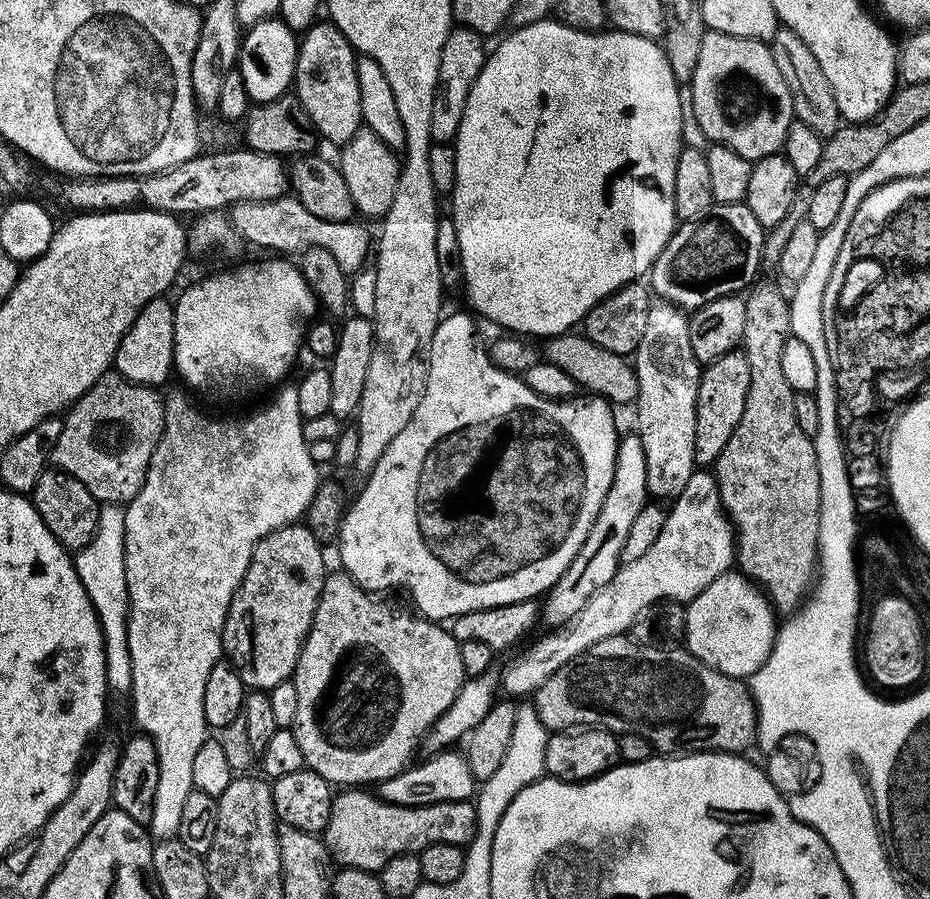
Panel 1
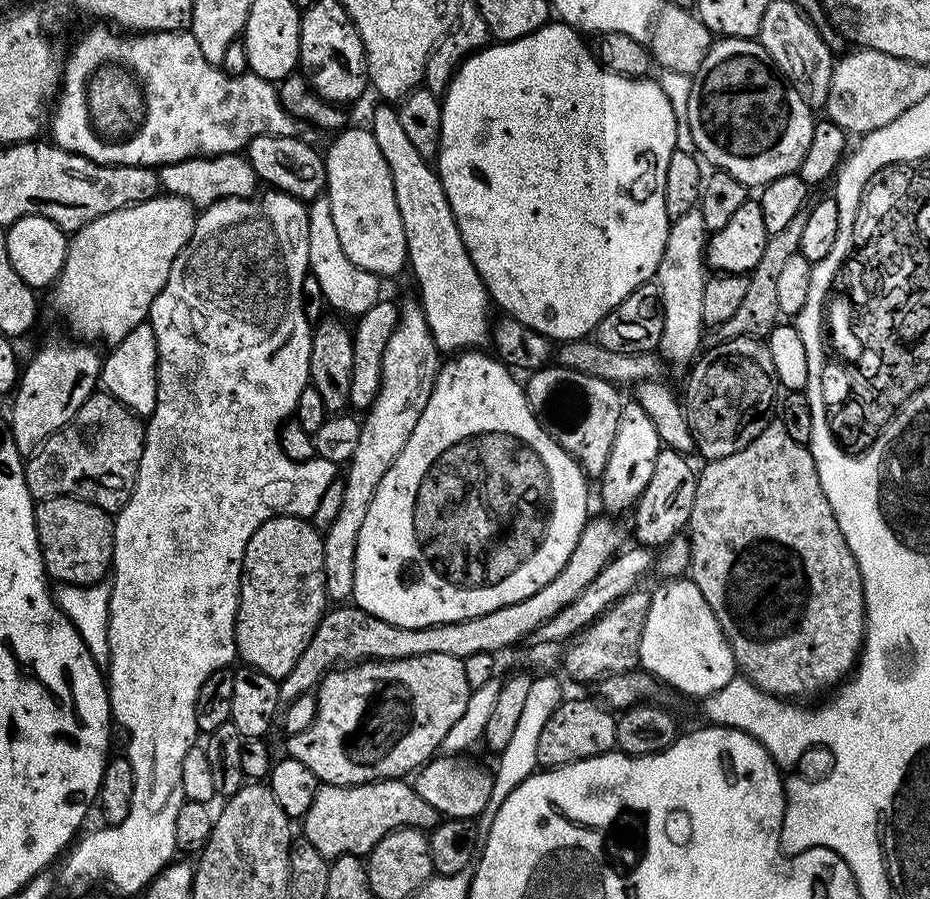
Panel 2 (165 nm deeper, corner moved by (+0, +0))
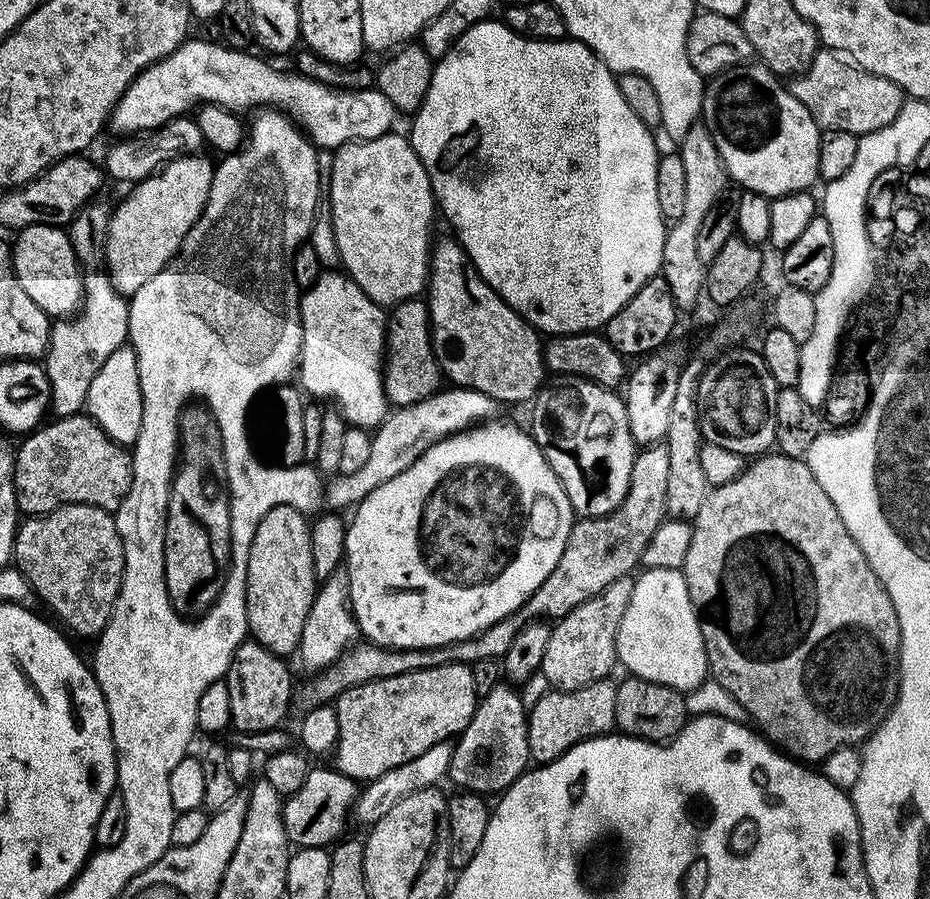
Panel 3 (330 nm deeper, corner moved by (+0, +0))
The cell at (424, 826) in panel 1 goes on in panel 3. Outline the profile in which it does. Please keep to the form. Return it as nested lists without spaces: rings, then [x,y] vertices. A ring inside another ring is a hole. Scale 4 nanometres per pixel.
[[[309,767],[302,790],[287,797],[284,802],[284,825],[289,841],[296,848],[328,848],[337,843],[345,835],[344,823],[350,820],[357,795],[357,781],[343,776],[335,767]]]

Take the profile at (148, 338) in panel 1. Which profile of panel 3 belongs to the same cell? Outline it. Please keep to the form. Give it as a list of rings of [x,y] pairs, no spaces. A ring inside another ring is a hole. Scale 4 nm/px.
[[[131,346],[114,350],[114,354],[102,362],[102,370],[98,370],[94,382],[90,382],[86,412],[114,443],[125,446],[136,443],[138,430],[142,430],[142,386],[138,378],[138,358]]]

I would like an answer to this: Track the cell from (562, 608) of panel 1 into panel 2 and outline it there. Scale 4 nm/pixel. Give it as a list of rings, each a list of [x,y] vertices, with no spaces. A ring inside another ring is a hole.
[[[638,402],[631,403],[620,409],[618,434],[614,434],[614,446],[610,446],[606,466],[598,480],[600,500],[612,512],[627,513],[635,505],[642,490],[646,490],[646,482],[654,475],[654,458],[658,458],[662,447],[658,430],[654,430],[654,422],[650,422],[646,410]]]

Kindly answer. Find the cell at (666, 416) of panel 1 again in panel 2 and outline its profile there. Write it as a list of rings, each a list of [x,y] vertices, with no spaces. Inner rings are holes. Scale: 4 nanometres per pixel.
[[[699,207],[671,221],[666,246],[662,250],[662,262],[654,277],[655,283],[660,286],[660,301],[664,311],[658,352],[667,363],[669,360],[672,364],[691,365],[701,351],[700,339],[706,333],[702,318],[702,294],[706,279],[705,247],[706,229]]]

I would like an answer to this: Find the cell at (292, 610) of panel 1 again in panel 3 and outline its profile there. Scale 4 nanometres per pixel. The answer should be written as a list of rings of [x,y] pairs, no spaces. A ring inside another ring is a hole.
[[[274,506],[262,522],[250,542],[248,561],[246,562],[246,614],[251,639],[256,640],[266,650],[276,656],[291,657],[299,649],[302,629],[310,614],[310,606],[316,597],[318,581],[314,570],[314,557],[311,554],[310,520],[294,506]]]

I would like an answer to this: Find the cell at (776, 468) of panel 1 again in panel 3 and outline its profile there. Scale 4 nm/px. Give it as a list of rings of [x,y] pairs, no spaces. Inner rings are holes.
[[[761,454],[755,457],[732,482],[726,482],[717,488],[709,487],[706,502],[702,502],[702,507],[690,523],[690,551],[686,554],[682,571],[690,590],[690,602],[699,612],[702,642],[711,679],[716,680],[735,698],[738,706],[742,706],[745,717],[777,749],[783,750],[797,761],[823,762],[827,756],[834,754],[834,750],[850,748],[867,740],[892,711],[896,691],[900,689],[898,614],[894,614],[894,602],[890,602],[890,594],[886,594],[866,554],[862,554],[858,542],[854,542],[850,530],[846,530],[846,522],[842,522],[842,514],[834,510],[830,494],[826,494],[826,490],[818,486],[818,478],[814,478],[807,462],[794,456],[779,454]]]

